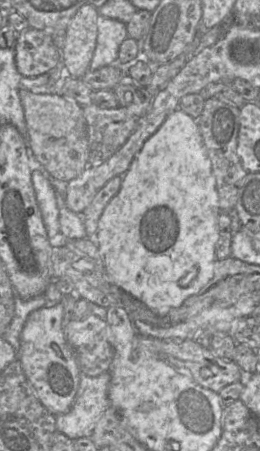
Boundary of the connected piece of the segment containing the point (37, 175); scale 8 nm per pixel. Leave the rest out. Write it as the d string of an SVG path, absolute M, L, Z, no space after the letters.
M39 170L32 172L32 182L50 243L53 247L62 247L67 239L60 232L55 189Z

